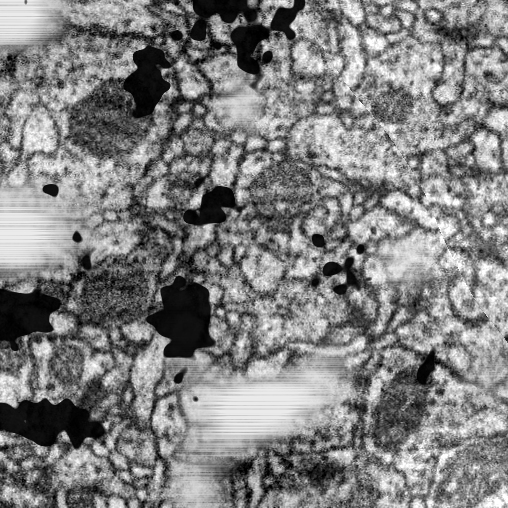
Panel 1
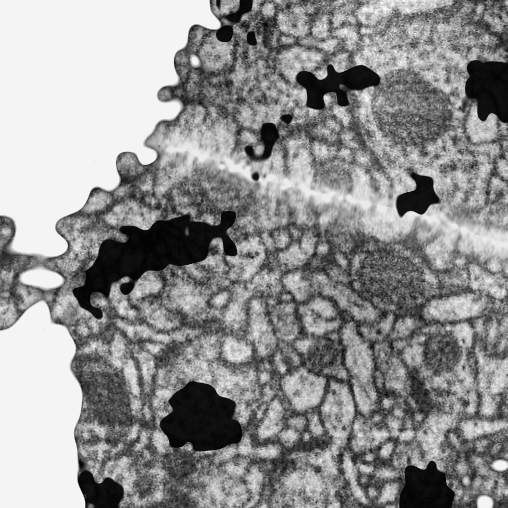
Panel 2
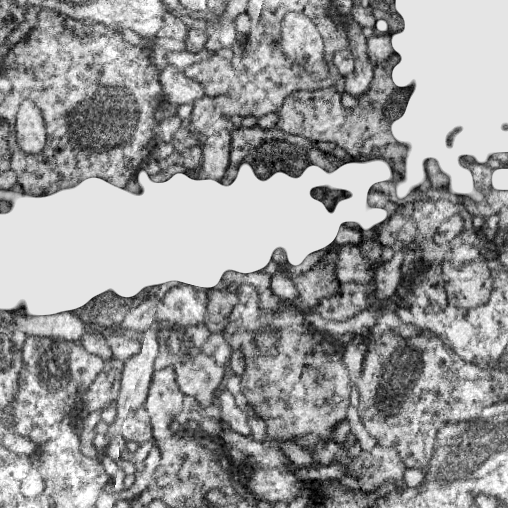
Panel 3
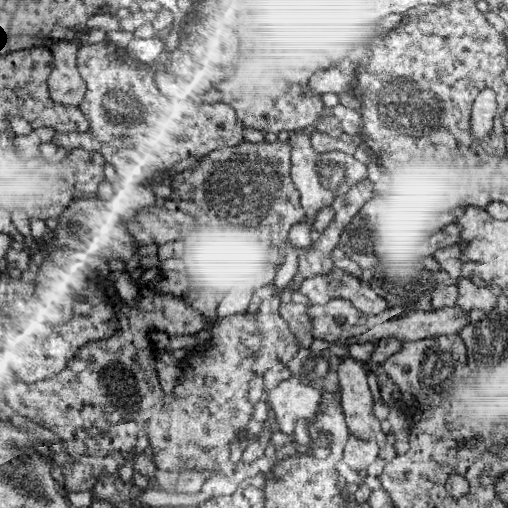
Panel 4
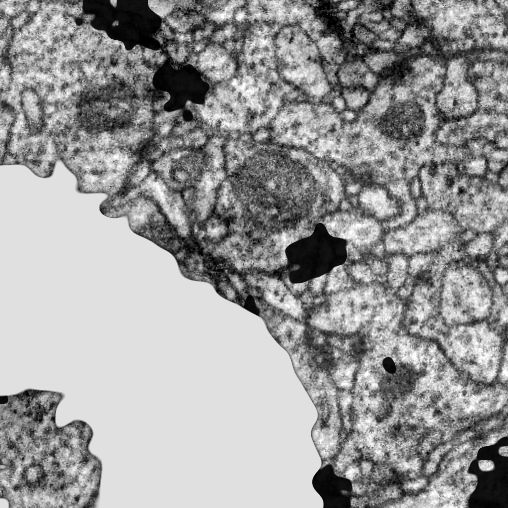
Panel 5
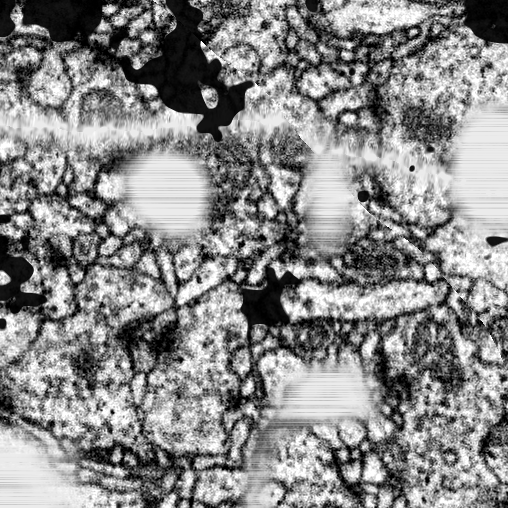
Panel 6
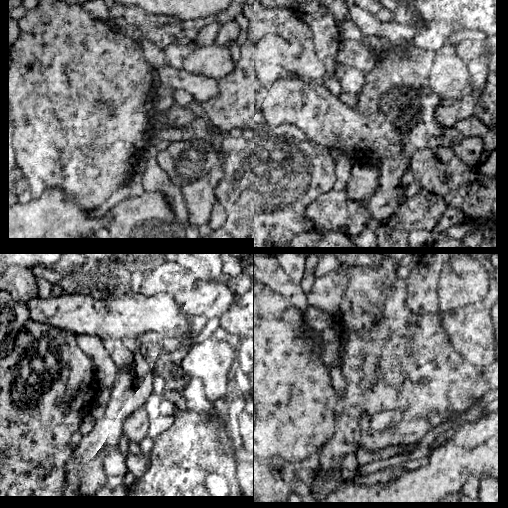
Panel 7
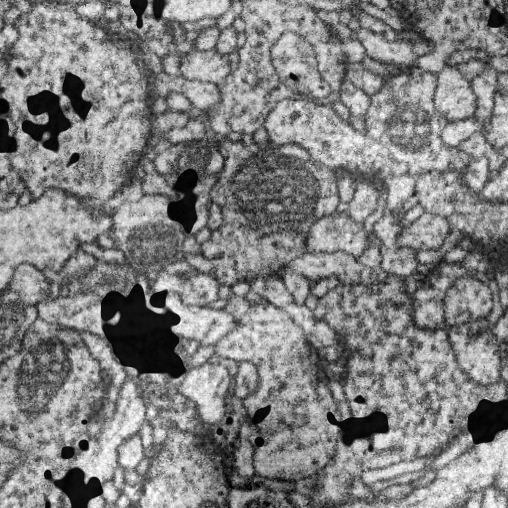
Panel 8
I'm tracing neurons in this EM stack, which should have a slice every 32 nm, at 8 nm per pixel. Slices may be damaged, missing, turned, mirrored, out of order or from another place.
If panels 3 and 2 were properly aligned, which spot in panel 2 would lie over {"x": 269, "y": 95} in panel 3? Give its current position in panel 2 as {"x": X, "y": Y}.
{"x": 249, "y": 110}

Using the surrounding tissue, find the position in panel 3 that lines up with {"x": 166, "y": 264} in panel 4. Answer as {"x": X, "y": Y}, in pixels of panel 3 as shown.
{"x": 353, "y": 250}

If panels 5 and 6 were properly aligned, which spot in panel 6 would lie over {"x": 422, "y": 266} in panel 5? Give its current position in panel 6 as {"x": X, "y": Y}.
{"x": 60, "y": 250}

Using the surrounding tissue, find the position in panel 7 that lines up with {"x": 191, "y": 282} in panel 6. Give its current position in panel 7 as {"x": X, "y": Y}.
{"x": 287, "y": 280}

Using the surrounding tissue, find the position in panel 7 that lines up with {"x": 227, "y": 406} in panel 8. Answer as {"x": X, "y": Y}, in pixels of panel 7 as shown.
{"x": 232, "y": 381}

